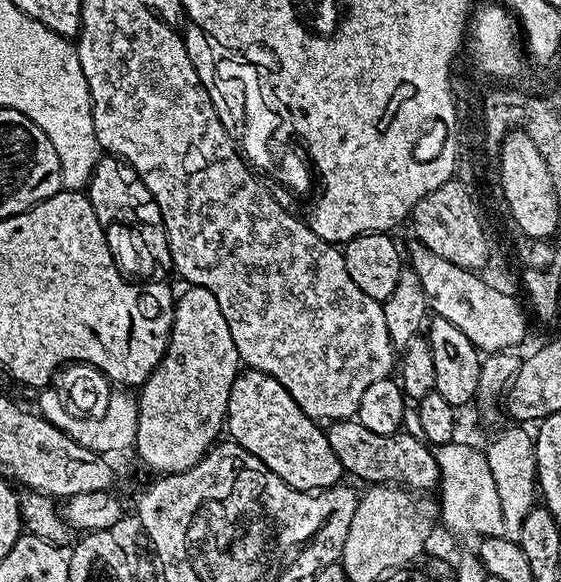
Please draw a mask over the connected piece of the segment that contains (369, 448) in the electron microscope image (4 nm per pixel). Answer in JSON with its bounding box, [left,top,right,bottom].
[327,419,441,490]

